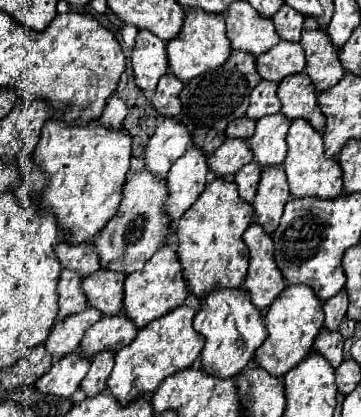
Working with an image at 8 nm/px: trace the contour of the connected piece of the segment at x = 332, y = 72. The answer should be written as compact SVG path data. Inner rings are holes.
M312 18L304 20L300 46L306 54L304 74L312 78L316 92L324 92L340 82L344 70L338 62L338 50L330 44L324 30L316 30L316 22L312 22Z

